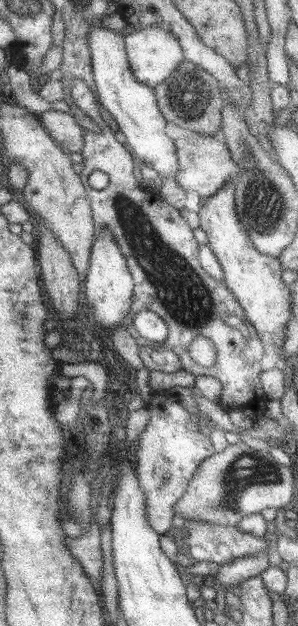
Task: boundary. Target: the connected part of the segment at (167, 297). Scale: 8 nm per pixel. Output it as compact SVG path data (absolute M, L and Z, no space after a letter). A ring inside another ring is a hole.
M99 112L97 123L100 125L97 133L85 129L86 142L81 153L84 169L80 174L92 201L97 234L105 230L115 234L115 240L125 255L128 271L132 275L132 305L124 321L125 329L137 337L133 318L141 311L153 311L168 327L163 345L175 352L182 369L191 375L199 372L217 379L222 387L219 403L222 409L227 413L240 411L249 419L257 421L263 416L268 401L259 381L262 371L260 361L263 357L260 337L249 322L246 322L244 330L239 330L221 321L223 314L236 315L246 321L245 313L222 280L209 277L200 267L197 260L199 245L193 237L192 229L179 214L179 209L163 201L157 191L139 187L131 171L133 167L125 167L125 155L131 159L131 165L134 164L131 152L125 149L124 143L117 141L115 132ZM93 171L103 171L108 175L109 184L105 188L97 190L89 185L89 175ZM197 336L206 337L215 346L217 358L211 368L199 369L189 357L189 344Z

